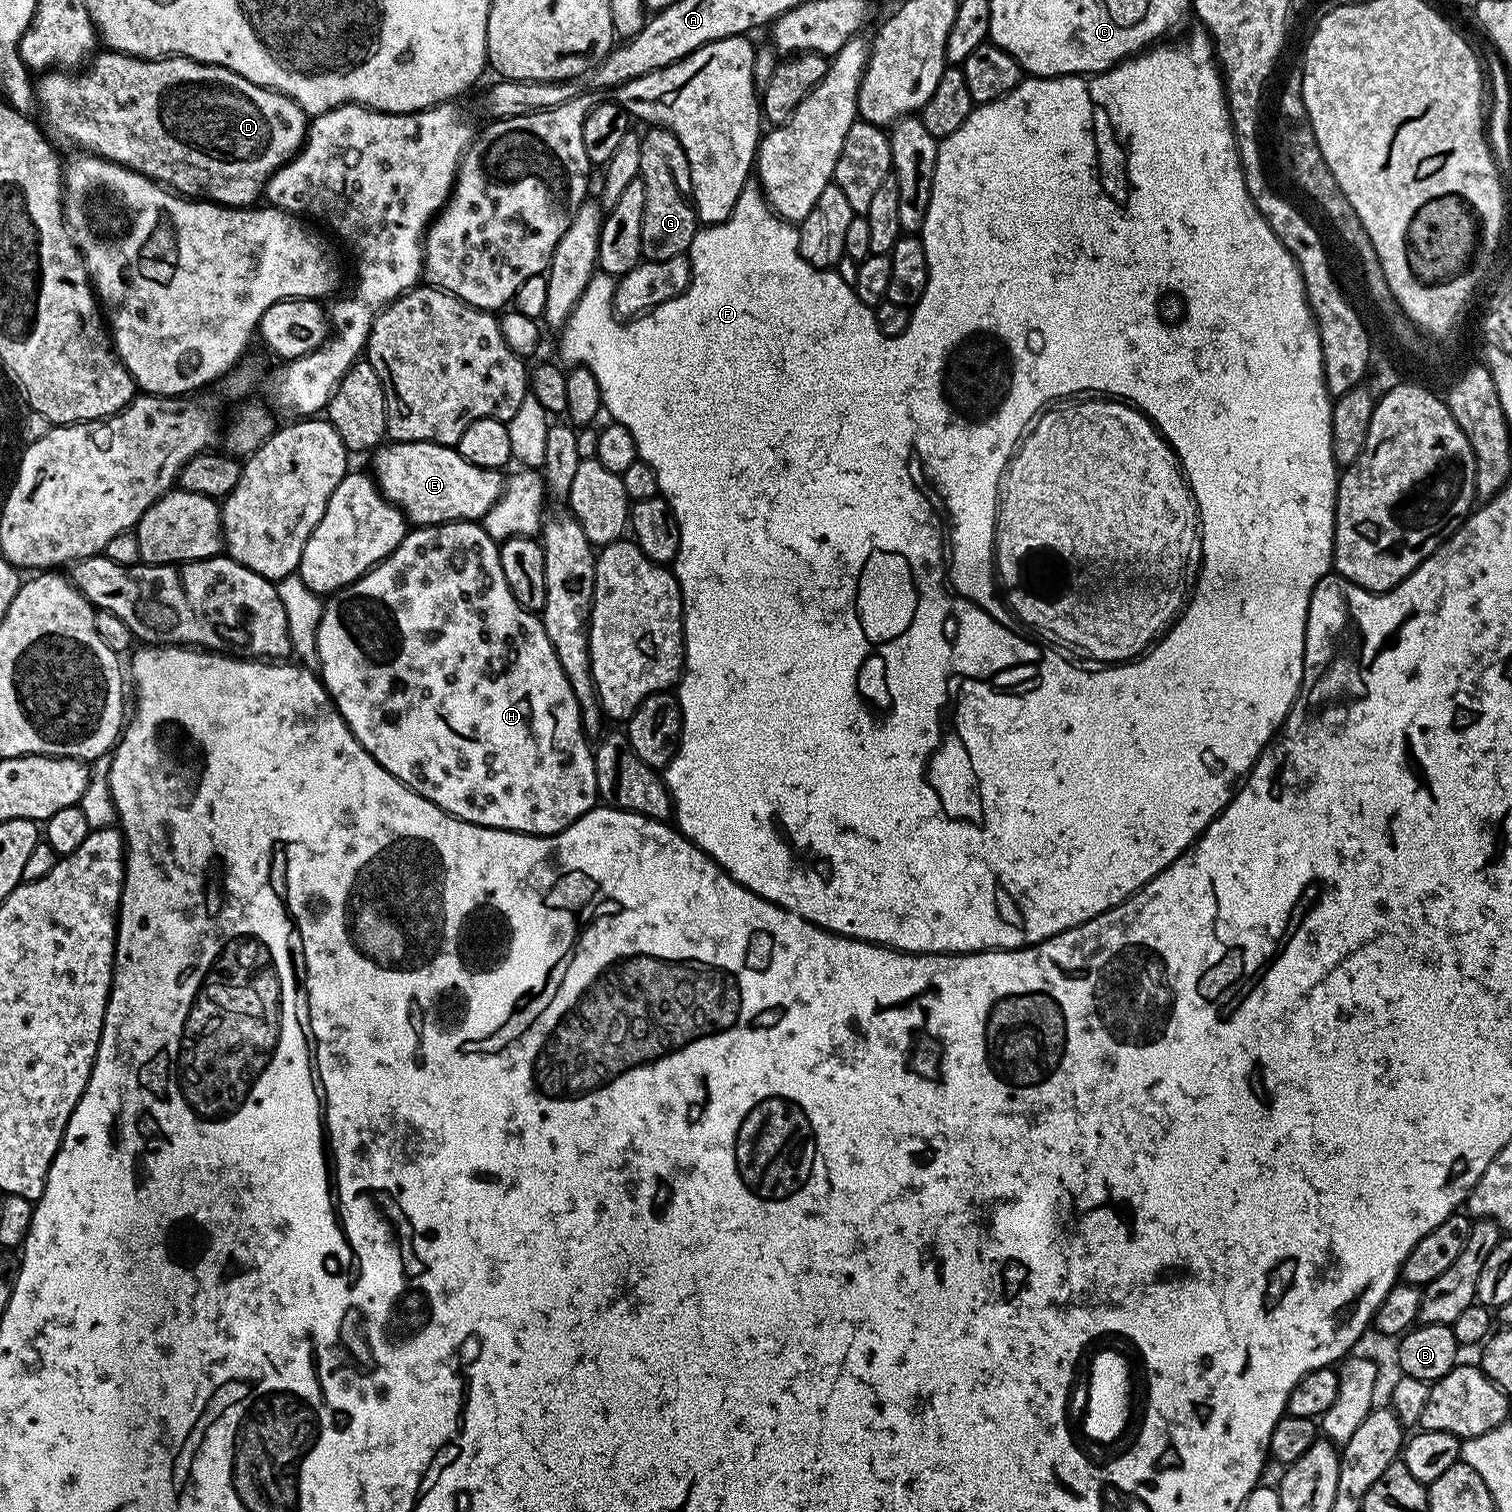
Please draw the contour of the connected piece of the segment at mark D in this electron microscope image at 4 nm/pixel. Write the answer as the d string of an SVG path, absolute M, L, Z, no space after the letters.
M100 50L91 57L90 63L79 74L69 74L64 70L48 70L41 76L44 77L41 80L39 77L34 84L36 103L39 111L44 111L45 121L43 120L43 123L46 128L46 123L48 123L47 131L57 141L60 139L68 144L77 144L80 147L77 149L93 156L101 156L104 160L121 164L123 168L129 168L138 174L148 176L157 184L162 184L165 188L185 198L207 198L211 203L223 204L226 208L246 208L255 205L259 201L256 199L261 199L263 190L268 185L268 179L300 151L301 146L304 145L304 138L308 135L309 117L286 94L275 92L273 88L258 86L250 82L250 78L242 78L242 74L234 74L234 70L226 70L226 66L203 64L197 60L191 60L189 56L141 58L127 56L125 52Z

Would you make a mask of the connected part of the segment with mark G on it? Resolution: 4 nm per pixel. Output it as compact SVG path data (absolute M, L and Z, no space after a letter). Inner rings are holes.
M649 127L641 135L642 166L638 179L646 186L646 206L642 214L642 250L645 260L662 262L665 258L683 256L691 249L698 231L696 203L692 200L690 162L682 142L670 130Z

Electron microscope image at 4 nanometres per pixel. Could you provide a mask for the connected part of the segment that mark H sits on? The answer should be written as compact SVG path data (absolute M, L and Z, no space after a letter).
M453 520L450 524L413 527L404 541L381 564L324 600L322 618L318 622L316 649L320 659L318 675L356 741L387 772L394 774L394 778L451 816L507 832L552 836L569 828L579 816L597 807L596 758L590 744L588 748L590 740L580 723L580 707L574 698L574 690L570 690L570 682L558 662L558 654L554 654L554 646L546 634L543 619L537 613L527 612L514 598L514 594L510 594L510 586L506 586L506 574L502 574L497 541L492 540L479 523Z

